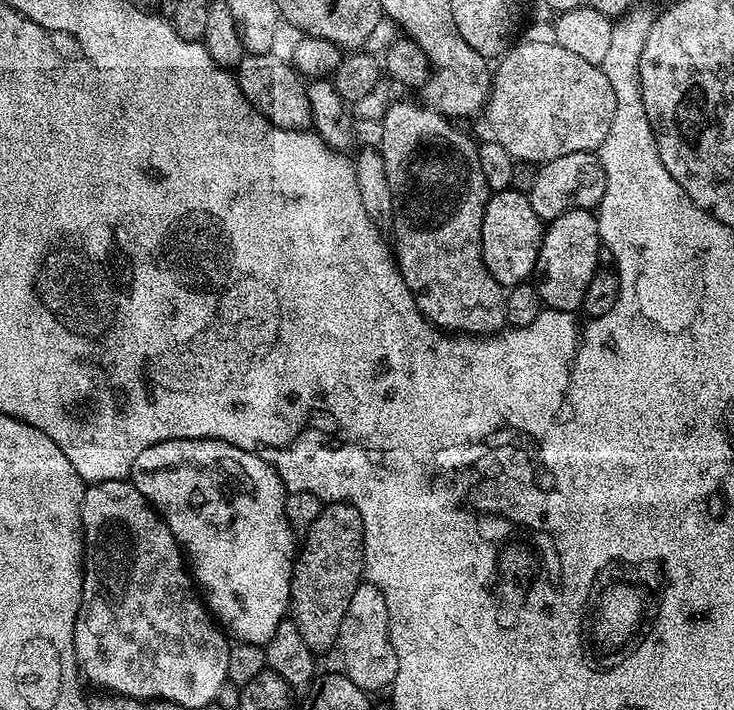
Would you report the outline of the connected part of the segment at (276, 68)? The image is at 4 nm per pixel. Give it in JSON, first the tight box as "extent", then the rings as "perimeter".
{"extent":[234,54,311,132],"perimeter":[[[248,54],[241,59],[234,79],[240,93],[248,99],[249,104],[269,124],[288,132],[299,132],[307,129],[310,124],[311,112],[308,101],[302,91],[301,81],[287,59],[279,60],[273,54]]]}

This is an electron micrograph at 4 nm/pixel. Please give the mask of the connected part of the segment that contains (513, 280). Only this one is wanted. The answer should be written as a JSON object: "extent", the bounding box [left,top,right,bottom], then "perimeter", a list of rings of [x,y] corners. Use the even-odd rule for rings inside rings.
{"extent":[480,190,542,289],"perimeter":[[[509,190],[489,195],[488,204],[484,208],[482,230],[480,231],[480,253],[489,274],[496,279],[501,289],[515,288],[517,284],[525,283],[536,271],[536,259],[540,253],[540,238],[542,221],[536,217],[527,195],[523,192]]]}

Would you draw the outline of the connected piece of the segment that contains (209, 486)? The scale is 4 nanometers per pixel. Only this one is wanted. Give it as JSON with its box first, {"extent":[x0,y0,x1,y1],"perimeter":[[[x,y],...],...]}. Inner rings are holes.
{"extent":[130,440,298,645],"perimeter":[[[167,440],[142,450],[142,454],[138,454],[138,458],[134,458],[130,482],[138,489],[141,496],[156,509],[164,525],[171,530],[172,537],[180,545],[183,555],[190,565],[191,575],[194,577],[203,599],[204,596],[208,599],[208,608],[213,612],[211,615],[233,637],[236,635],[238,639],[245,640],[248,644],[267,645],[268,639],[274,634],[274,630],[278,630],[280,623],[289,615],[292,603],[292,569],[294,567],[294,557],[298,552],[297,537],[294,535],[292,527],[288,525],[288,519],[286,518],[286,510],[284,509],[286,489],[284,483],[280,481],[280,475],[262,457],[221,440]]]}

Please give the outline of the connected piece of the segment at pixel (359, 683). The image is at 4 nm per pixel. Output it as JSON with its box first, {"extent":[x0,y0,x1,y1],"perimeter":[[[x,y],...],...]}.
{"extent":[334,582,397,694],"perimeter":[[[362,582],[343,615],[336,635],[334,653],[341,675],[366,694],[391,687],[397,676],[397,655],[389,641],[389,612],[384,595],[373,584]]]}

